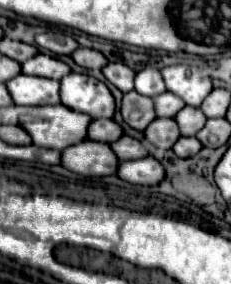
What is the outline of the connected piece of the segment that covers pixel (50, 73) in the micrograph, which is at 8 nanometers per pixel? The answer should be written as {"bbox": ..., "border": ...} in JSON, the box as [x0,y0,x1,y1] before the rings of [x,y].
{"bbox":[21,53,71,79],"border":[[[37,53],[35,57],[21,63],[21,71],[27,73],[27,75],[37,75],[37,77],[47,77],[47,79],[61,79],[71,69],[63,61],[59,61],[57,57],[51,57],[47,53]]]}

